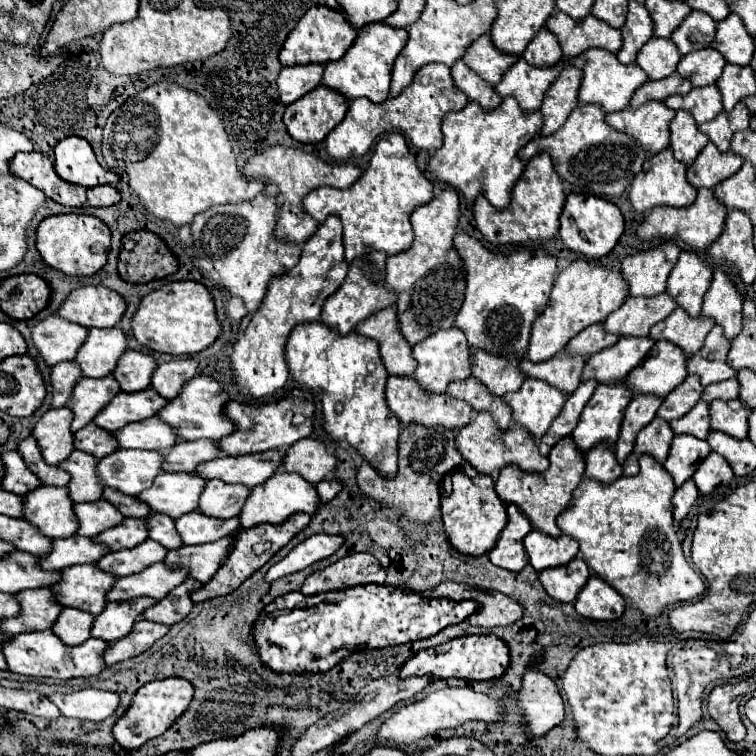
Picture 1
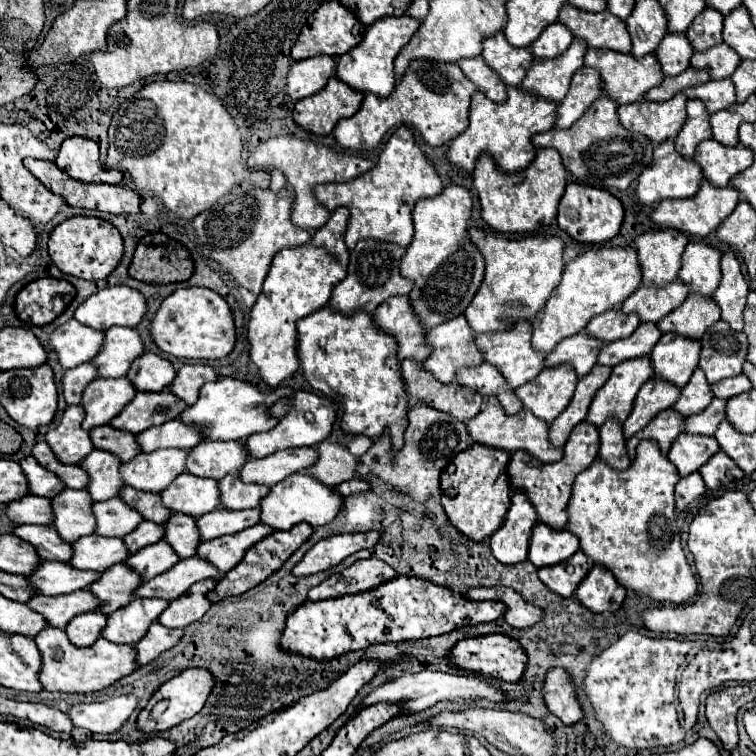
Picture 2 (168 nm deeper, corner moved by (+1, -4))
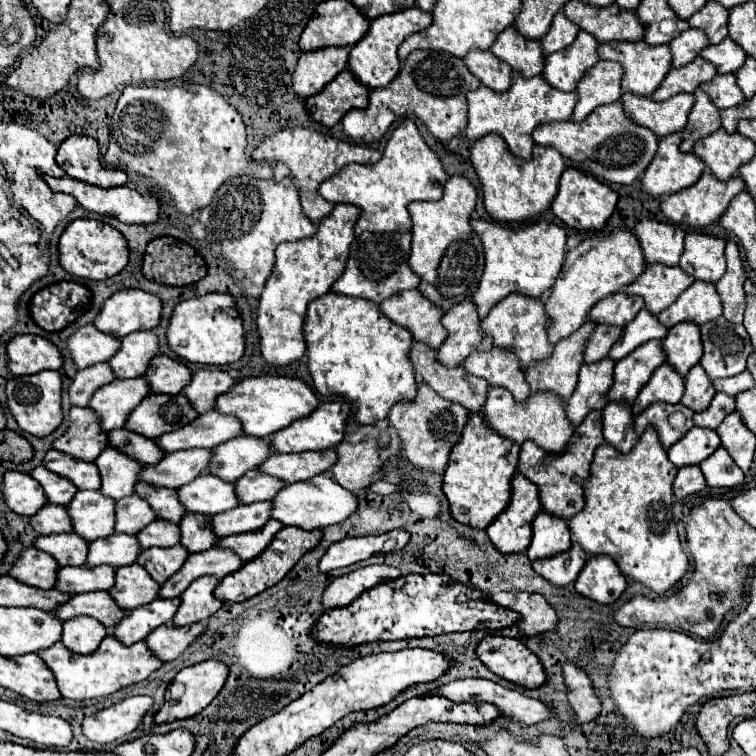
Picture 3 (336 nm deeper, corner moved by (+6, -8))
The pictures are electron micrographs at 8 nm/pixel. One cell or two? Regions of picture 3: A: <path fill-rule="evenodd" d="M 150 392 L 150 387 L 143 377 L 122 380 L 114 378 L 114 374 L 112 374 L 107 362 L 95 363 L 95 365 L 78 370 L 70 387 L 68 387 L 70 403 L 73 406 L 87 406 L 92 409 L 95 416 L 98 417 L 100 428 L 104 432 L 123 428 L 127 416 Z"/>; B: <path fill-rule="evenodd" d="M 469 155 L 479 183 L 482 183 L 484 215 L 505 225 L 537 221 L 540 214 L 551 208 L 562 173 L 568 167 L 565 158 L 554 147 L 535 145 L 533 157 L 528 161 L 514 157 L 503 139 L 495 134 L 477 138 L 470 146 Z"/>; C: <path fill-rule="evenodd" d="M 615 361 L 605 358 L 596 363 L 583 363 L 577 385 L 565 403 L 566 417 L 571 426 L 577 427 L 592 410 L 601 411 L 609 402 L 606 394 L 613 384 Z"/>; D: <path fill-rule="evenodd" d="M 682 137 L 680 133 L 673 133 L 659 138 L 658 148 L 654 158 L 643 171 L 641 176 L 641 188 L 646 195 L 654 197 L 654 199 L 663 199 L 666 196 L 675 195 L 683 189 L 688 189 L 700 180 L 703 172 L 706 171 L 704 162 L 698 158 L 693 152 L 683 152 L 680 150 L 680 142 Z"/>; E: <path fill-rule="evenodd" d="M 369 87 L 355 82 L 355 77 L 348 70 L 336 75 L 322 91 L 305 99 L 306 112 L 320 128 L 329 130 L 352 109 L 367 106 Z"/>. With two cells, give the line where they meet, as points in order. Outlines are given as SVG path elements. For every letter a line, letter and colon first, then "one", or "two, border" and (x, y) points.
A: two, border (115, 378), (106, 384), (102, 384), (91, 395), (87, 405)
B: one
C: one
D: one
E: one

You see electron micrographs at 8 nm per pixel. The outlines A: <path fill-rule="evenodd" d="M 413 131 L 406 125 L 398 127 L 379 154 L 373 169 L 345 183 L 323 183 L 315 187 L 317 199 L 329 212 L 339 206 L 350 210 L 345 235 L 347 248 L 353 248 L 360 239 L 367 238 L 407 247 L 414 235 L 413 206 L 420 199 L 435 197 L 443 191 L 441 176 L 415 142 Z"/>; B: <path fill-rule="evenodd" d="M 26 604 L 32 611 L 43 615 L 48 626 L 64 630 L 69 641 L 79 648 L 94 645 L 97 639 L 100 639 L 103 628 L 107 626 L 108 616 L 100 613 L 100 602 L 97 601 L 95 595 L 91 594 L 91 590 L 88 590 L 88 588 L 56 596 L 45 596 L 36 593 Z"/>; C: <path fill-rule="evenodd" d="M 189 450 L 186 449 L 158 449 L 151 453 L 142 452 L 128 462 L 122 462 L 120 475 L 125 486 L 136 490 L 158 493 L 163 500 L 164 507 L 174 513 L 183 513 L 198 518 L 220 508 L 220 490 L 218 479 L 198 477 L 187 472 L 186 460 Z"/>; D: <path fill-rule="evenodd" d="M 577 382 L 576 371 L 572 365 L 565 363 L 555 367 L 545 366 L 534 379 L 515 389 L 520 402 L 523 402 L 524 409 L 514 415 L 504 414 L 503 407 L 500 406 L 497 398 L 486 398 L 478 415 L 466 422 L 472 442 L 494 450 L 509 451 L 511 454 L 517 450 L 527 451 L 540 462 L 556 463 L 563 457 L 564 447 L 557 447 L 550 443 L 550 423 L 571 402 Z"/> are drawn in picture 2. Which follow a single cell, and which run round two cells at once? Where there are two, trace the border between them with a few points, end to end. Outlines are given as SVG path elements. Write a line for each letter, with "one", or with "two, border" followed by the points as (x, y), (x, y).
A: one
B: two, border (98, 609), (77, 614), (65, 625), (64, 629)
C: two, border (186, 472), (179, 474), (159, 493)
D: two, border (524, 409), (529, 409), (549, 423)

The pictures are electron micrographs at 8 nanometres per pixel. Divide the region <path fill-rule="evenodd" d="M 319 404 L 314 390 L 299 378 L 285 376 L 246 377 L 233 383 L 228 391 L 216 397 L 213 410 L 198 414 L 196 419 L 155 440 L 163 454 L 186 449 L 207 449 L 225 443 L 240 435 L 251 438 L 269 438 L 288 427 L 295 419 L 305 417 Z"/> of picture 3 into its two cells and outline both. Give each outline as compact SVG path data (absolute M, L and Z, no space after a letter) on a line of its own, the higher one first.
M259 376L242 378L233 383L233 386L228 391L222 392L222 395L216 397L213 411L235 418L242 427L243 435L250 436L251 438L269 438L273 433L288 427L295 419L300 419L300 417L305 417L312 413L318 404L319 399L314 390L299 378Z
M211 410L198 414L186 426L157 437L155 443L163 454L195 448L211 450L240 435L243 435L242 427L235 418Z

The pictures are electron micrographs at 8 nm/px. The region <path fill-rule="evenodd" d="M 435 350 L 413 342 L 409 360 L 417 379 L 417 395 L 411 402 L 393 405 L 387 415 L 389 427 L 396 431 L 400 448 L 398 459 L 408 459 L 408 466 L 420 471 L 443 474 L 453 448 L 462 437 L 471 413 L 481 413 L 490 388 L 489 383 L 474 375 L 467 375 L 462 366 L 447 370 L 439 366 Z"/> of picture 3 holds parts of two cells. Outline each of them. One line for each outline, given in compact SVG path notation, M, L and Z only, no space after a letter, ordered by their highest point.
M413 342L409 352L409 360L412 368L414 368L417 384L430 386L440 397L462 405L462 408L467 409L470 415L471 413L481 413L490 388L489 383L482 378L475 378L474 375L467 375L462 366L453 368L453 370L439 366L435 352L423 343Z
M419 384L413 401L393 405L387 415L389 427L400 437L398 459L408 459L406 465L420 471L442 475L453 448L460 442L469 416L468 410L462 405L440 397L430 386Z

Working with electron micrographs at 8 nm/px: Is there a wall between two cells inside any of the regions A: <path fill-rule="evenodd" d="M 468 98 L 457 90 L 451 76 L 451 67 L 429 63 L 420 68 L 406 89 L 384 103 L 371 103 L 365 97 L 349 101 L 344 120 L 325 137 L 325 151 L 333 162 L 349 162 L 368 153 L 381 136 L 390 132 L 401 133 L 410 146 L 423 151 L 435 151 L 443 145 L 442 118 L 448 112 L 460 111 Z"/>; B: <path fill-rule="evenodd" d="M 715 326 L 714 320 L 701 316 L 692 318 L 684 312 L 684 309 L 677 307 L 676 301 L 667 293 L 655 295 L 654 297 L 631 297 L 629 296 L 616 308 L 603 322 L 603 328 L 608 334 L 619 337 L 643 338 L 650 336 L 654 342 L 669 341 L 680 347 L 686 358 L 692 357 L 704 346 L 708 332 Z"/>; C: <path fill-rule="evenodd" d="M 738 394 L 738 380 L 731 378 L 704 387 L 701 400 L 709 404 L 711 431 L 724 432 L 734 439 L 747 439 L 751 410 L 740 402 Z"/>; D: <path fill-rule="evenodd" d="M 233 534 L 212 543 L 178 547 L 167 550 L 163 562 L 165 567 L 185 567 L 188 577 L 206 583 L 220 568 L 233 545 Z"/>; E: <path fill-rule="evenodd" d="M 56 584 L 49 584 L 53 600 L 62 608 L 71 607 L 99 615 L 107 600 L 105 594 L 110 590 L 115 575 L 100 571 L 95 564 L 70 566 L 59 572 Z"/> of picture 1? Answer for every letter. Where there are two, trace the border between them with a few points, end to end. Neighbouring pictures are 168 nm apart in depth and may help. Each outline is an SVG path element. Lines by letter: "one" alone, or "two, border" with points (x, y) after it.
A: one
B: two, border (676, 305), (667, 317), (657, 322), (650, 329), (649, 335)
C: two, border (737, 398), (731, 400), (717, 398), (709, 404)
D: one
E: one

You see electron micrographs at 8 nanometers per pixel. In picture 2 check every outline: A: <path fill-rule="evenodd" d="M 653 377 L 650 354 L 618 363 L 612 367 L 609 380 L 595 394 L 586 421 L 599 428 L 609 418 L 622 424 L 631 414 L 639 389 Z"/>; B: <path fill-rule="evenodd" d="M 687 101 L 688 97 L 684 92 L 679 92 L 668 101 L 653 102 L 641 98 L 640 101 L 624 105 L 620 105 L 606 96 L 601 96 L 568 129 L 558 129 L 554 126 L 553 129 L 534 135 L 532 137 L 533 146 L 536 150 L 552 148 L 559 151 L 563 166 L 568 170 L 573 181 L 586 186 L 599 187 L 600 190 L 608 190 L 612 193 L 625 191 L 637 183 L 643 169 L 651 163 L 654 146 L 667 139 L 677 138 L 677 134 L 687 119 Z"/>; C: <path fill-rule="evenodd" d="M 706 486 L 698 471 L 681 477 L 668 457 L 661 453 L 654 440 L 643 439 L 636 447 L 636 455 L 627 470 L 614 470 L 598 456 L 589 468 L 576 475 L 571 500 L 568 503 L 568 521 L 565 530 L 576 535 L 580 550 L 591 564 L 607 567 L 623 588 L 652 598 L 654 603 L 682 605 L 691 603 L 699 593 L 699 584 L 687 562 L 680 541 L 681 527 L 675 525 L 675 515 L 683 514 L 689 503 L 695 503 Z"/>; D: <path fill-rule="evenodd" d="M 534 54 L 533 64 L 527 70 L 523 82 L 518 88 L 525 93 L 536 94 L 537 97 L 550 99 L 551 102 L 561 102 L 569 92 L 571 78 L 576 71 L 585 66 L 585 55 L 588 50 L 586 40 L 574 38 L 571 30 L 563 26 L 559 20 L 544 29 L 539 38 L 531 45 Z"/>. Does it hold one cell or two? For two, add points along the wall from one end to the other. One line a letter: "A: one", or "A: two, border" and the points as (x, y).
A: one
B: two, border (618, 104), (616, 108), (618, 120), (629, 130), (644, 134), (654, 145)
C: two, border (682, 477), (673, 489), (677, 513)
D: two, border (574, 38), (560, 54), (552, 58), (534, 58)

